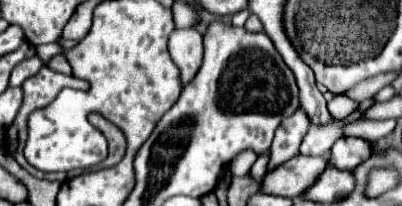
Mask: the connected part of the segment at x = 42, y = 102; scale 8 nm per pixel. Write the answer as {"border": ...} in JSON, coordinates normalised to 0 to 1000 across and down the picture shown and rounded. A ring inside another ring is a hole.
{"border":[[[104,325],[85,374],[75,374],[65,403],[60,403],[60,500],[55,500],[55,519],[50,519],[42,558],[55,558],[60,568],[60,587],[65,587],[65,675],[60,675],[60,709],[70,660],[70,617],[67,583],[80,539],[90,539],[90,529],[104,529],[104,519],[114,519],[124,490],[134,490],[134,471],[149,451],[149,432],[159,432],[159,422],[184,422],[184,432],[204,432],[204,442],[214,442],[219,432],[219,393],[209,393],[209,383],[194,383],[194,374],[184,374],[184,364],[159,364],[159,354],[144,354],[144,345],[129,345],[124,325]]]}

